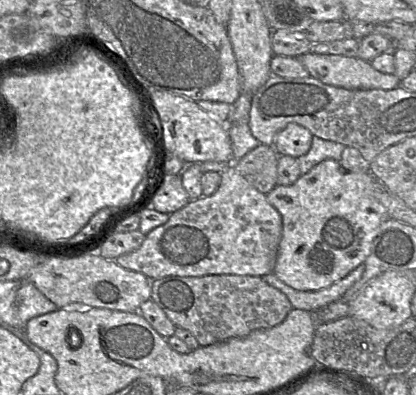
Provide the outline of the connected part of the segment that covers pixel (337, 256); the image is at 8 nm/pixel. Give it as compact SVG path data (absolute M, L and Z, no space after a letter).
M325 159L311 168L307 173L301 175L291 185L276 185L266 198L268 202L280 213L282 217L282 236L279 243L276 264L273 273L279 280L299 291L315 291L326 288L334 282L345 277L354 268L363 264L370 253L372 240L375 237L380 224L389 219L387 209L382 203L374 197L374 179L376 179L370 171L348 171L341 166L339 161L334 159Z

